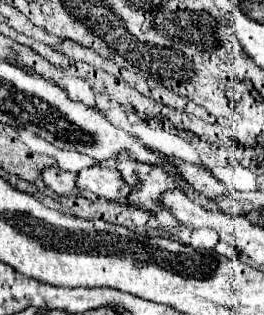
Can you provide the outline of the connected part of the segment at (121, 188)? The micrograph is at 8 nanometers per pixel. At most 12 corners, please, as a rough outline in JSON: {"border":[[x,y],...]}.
{"border":[[116,168],[78,172],[76,186],[122,202],[130,186]]}

